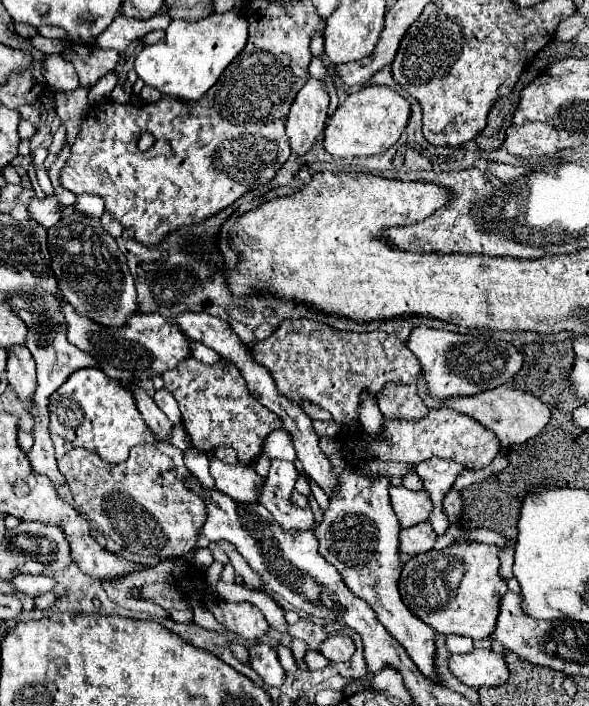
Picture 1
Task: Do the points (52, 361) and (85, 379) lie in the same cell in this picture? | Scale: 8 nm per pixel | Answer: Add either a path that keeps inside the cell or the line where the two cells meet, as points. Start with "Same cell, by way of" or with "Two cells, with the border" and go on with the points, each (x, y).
Two cells, with the border (50, 434), (48, 406), (50, 405), (51, 395), (65, 381), (68, 381), (70, 376), (81, 369), (100, 368)

